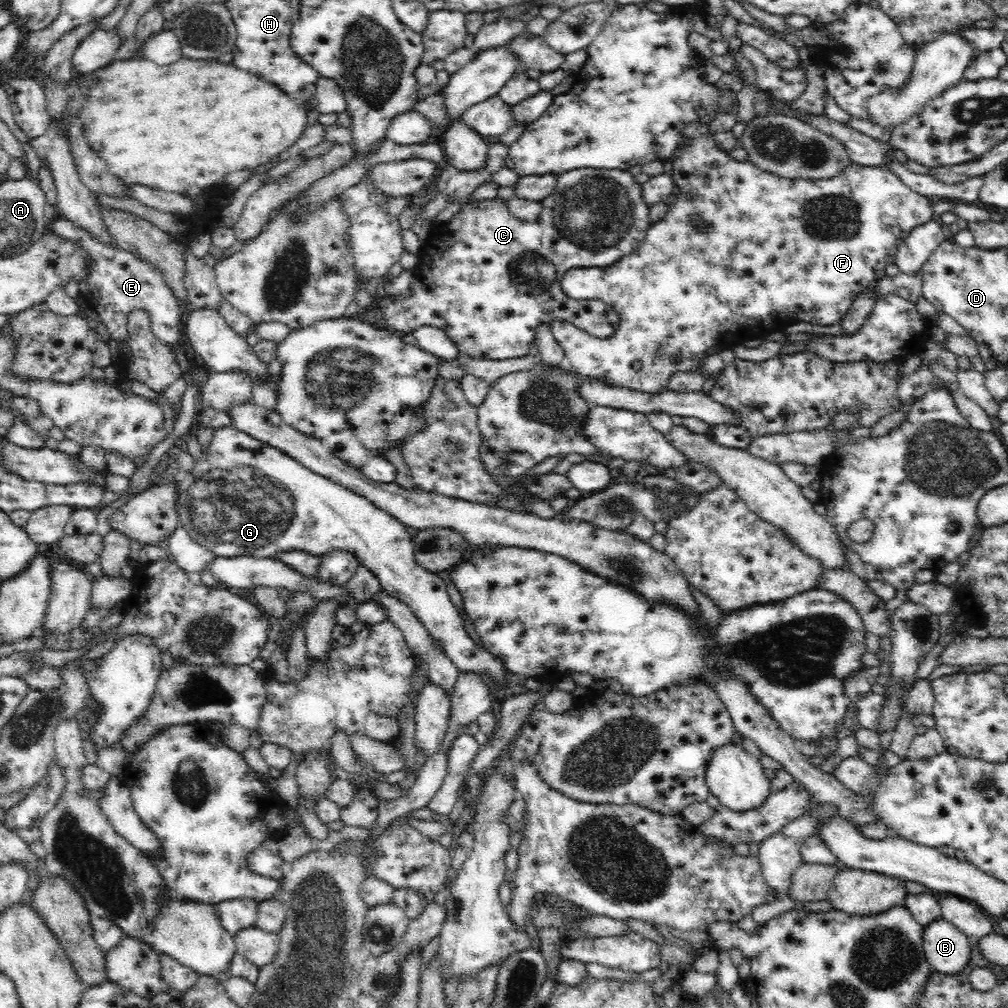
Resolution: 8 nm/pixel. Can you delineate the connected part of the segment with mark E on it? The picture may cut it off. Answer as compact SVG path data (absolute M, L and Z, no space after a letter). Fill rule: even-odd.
M60 212L54 214L49 222L49 231L67 240L76 241L84 246L90 262L90 276L78 285L80 296L88 308L98 314L101 322L106 325L111 338L125 340L127 338L128 316L134 310L141 310L148 315L150 328L154 336L164 345L172 347L180 334L180 310L178 299L172 293L172 288L164 279L164 271L156 265L150 265L138 253L111 246L95 238L81 226L68 220Z

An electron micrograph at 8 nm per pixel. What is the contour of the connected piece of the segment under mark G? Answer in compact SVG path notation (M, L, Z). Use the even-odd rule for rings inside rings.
M232 425L215 429L210 448L203 451L201 461L195 462L191 473L177 470L178 518L194 541L216 553L218 557L255 556L269 558L277 552L300 549L322 557L328 552L349 552L359 566L367 568L378 582L381 591L392 597L414 614L414 617L444 648L444 655L462 672L489 674L498 684L508 684L503 675L503 664L484 648L478 648L464 629L464 622L448 595L449 588L439 574L427 571L414 559L412 536L398 519L372 504L366 497L354 494L332 481L314 474L285 452L240 432Z

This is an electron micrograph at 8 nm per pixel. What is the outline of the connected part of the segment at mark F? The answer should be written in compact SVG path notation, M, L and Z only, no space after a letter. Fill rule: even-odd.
M689 125L684 132L680 146L672 156L674 168L672 181L679 189L679 195L669 202L669 209L665 217L657 223L651 224L646 237L640 242L638 248L623 256L620 260L604 268L570 268L560 279L561 289L567 298L577 301L600 300L609 304L620 317L620 328L614 336L602 340L590 336L585 330L574 326L570 321L559 318L551 320L548 325L558 344L564 349L565 358L576 369L580 377L595 378L607 384L618 385L632 390L648 393L661 393L668 380L666 380L666 362L674 362L678 371L694 372L696 364L692 360L698 355L708 354L715 347L732 350L734 346L755 344L764 340L772 332L783 333L785 328L808 322L814 326L832 326L841 316L846 314L854 299L860 295L875 280L886 275L886 264L895 262L899 245L907 238L907 234L914 230L917 224L922 224L935 217L933 212L934 198L928 198L908 188L896 175L888 170L876 167L864 167L858 164L848 164L839 176L827 180L800 180L790 181L764 172L750 162L735 162L728 152L716 149L714 136L708 134L708 125ZM633 360L640 360L643 368L639 373L630 370Z

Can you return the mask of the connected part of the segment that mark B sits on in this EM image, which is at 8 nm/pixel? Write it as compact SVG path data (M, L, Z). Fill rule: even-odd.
M936 919L923 928L921 943L926 962L940 975L957 975L971 957L969 938L944 919Z

